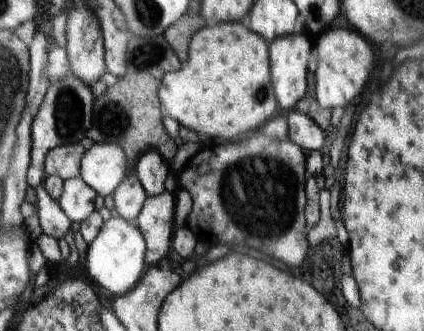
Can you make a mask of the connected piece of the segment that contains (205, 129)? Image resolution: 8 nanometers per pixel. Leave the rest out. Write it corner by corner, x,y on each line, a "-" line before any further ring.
224,22
199,29
190,40
189,56
191,56
191,60
187,60
187,66
182,66
178,71
168,72
162,80
158,95
164,114
171,116
173,120
177,120
180,125
189,127
192,131
195,131
202,136
205,142
207,142
207,140
210,142
211,140
216,141
218,139
225,141
229,140
229,142
239,142
241,137
245,136
245,134
259,129
269,118
273,118
273,114
277,112
277,101
272,83
270,44
264,37
247,27
246,22

